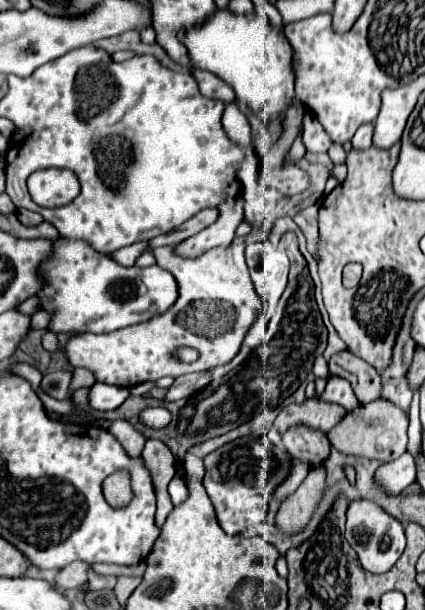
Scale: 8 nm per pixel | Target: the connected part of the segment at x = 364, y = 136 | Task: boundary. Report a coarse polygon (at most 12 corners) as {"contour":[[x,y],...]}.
{"contour":[[362,125],[352,147],[362,151],[372,145],[374,125]]}

